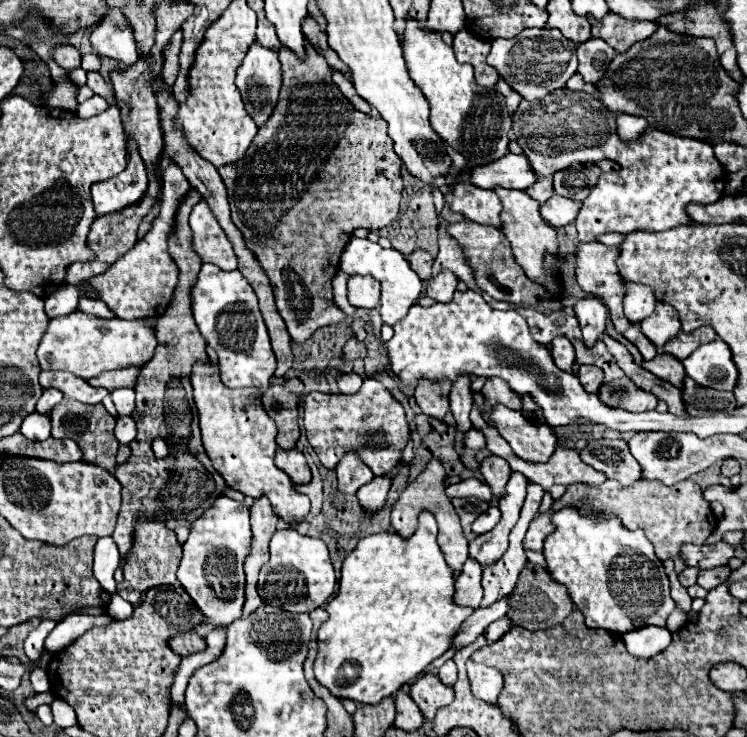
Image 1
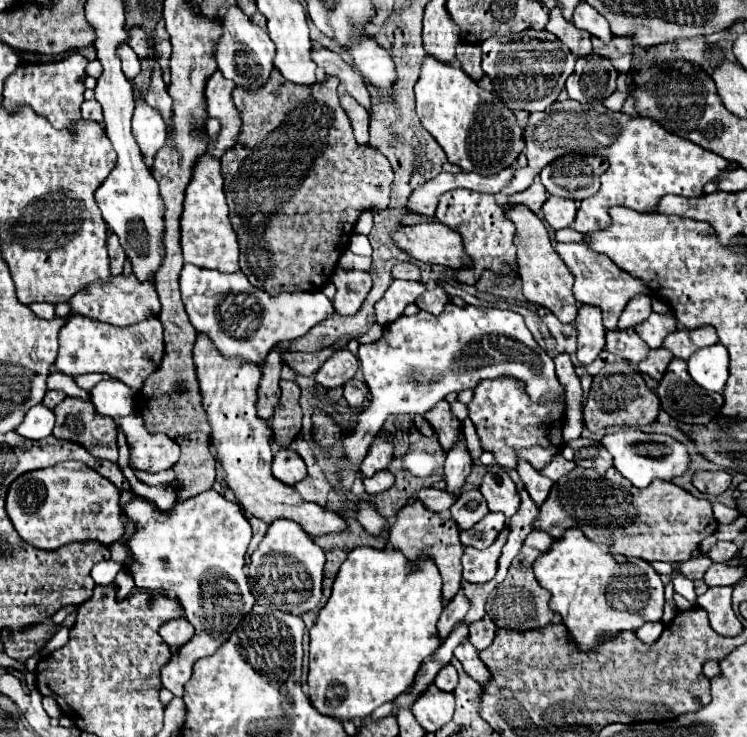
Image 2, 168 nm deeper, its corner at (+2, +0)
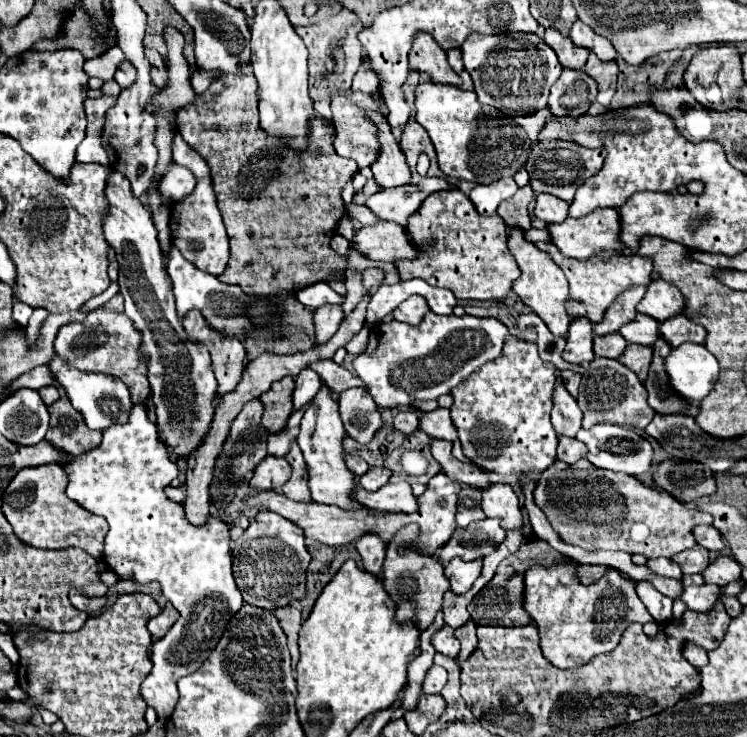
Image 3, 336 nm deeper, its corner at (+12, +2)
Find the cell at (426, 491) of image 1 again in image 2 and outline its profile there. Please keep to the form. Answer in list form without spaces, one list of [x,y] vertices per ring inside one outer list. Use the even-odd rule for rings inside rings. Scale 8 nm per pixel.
[[[412,501],[396,513],[396,521],[390,527],[390,543],[392,543],[394,549],[400,549],[412,561],[420,553],[434,557],[434,561],[440,569],[442,581],[444,581],[444,587],[442,587],[444,601],[450,601],[450,597],[454,597],[454,593],[458,591],[458,585],[462,583],[460,559],[462,559],[462,553],[464,553],[464,545],[460,543],[460,529],[458,529],[454,519],[446,519],[440,513],[430,511],[422,501]]]

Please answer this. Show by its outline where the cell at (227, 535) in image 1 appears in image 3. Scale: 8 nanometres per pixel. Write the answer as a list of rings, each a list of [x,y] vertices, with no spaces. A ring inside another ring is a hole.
[[[134,405],[132,415],[124,427],[110,427],[108,431],[104,431],[102,443],[98,447],[78,457],[64,457],[60,465],[68,475],[66,495],[72,501],[80,503],[80,507],[84,507],[86,511],[102,515],[110,525],[104,539],[104,561],[108,563],[108,567],[120,577],[132,577],[138,585],[158,581],[162,585],[164,597],[168,597],[180,613],[180,619],[170,627],[170,631],[162,639],[152,643],[152,671],[140,687],[140,697],[158,713],[158,721],[168,721],[178,703],[176,681],[184,675],[194,673],[196,667],[200,667],[204,659],[208,659],[208,655],[220,641],[228,619],[244,605],[244,601],[232,577],[228,525],[220,519],[210,517],[204,527],[192,527],[184,515],[184,507],[172,503],[166,497],[164,488],[178,476],[178,467],[169,458],[167,448],[160,443],[156,425],[146,417],[146,413],[148,411],[144,405]]]

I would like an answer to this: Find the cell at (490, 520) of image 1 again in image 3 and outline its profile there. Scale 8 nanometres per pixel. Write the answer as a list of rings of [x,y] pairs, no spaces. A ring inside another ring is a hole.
[[[484,519],[470,523],[466,529],[456,529],[452,539],[440,549],[440,563],[448,563],[454,557],[474,561],[492,553],[506,537],[498,519]]]

